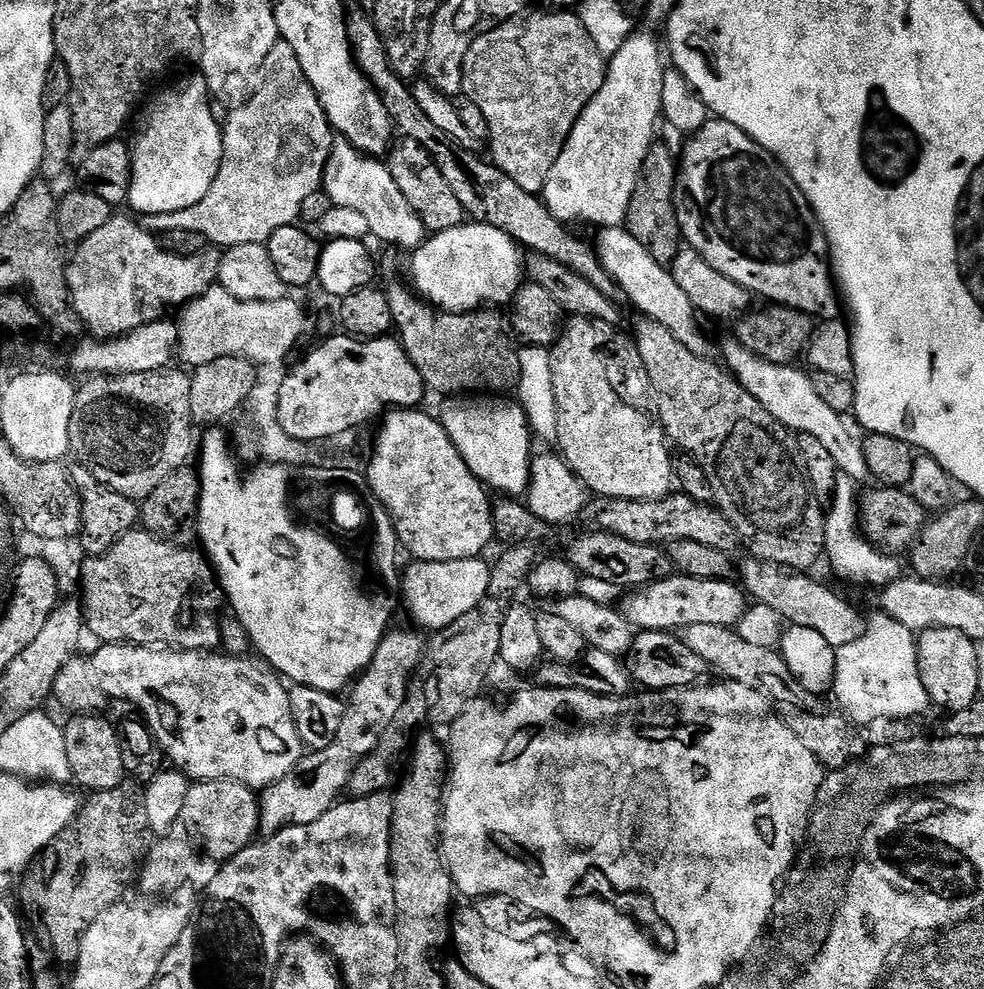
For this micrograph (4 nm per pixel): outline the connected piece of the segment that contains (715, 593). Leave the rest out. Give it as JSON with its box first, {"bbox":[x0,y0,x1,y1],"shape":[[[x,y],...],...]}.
{"bbox":[622,574,750,632],"shape":[[[673,574],[669,580],[651,584],[649,588],[637,591],[633,596],[636,597],[622,608],[622,615],[633,629],[642,632],[672,632],[695,624],[735,629],[750,607],[739,583],[695,580],[692,576],[683,574]]]}

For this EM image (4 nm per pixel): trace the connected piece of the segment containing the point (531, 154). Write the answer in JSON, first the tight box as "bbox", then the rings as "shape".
{"bbox":[463,11,608,194],"shape":[[[529,11],[523,18],[507,20],[499,28],[482,34],[482,38],[478,38],[478,42],[474,42],[474,46],[470,46],[470,50],[464,59],[463,95],[467,99],[472,100],[474,106],[478,106],[478,110],[482,110],[482,114],[486,114],[486,122],[490,122],[491,163],[495,164],[497,168],[501,168],[522,190],[540,194],[543,193],[546,182],[550,178],[550,170],[554,170],[554,162],[558,162],[558,154],[562,154],[564,144],[570,138],[570,134],[574,130],[578,118],[584,113],[588,103],[598,94],[598,90],[602,90],[604,79],[608,73],[608,65],[606,63],[606,57],[599,52],[575,11],[531,12]]]}

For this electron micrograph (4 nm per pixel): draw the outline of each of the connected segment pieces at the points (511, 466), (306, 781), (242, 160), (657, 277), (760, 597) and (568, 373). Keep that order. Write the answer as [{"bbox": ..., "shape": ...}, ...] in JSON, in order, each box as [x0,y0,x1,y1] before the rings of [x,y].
[{"bbox":[438,398,534,498],"shape":[[[448,398],[443,401],[444,409],[438,412],[438,419],[444,425],[450,442],[462,454],[466,466],[475,474],[480,483],[493,493],[503,494],[508,498],[520,498],[528,491],[528,479],[532,473],[534,455],[534,437],[528,426],[528,419],[519,403],[508,401],[508,398]]]},{"bbox":[259,630,426,833],"shape":[[[392,630],[385,634],[368,669],[351,685],[353,704],[345,707],[334,742],[330,742],[326,750],[309,751],[301,756],[293,775],[268,785],[259,793],[261,833],[281,832],[290,826],[310,826],[318,822],[322,814],[336,807],[343,797],[340,795],[345,795],[356,767],[380,745],[390,722],[394,722],[408,701],[412,677],[416,675],[426,651],[426,643],[419,636],[421,633],[416,632]]]},{"bbox":[142,42,334,250],"shape":[[[277,42],[274,50],[268,56],[268,65],[263,73],[260,81],[260,87],[256,93],[252,95],[252,99],[245,100],[225,119],[222,124],[224,133],[224,153],[220,159],[220,169],[214,178],[214,182],[210,186],[210,190],[206,194],[206,198],[202,198],[202,202],[198,202],[194,206],[190,206],[181,212],[171,212],[170,214],[158,214],[157,216],[143,217],[142,223],[144,229],[153,234],[163,234],[173,232],[174,230],[194,230],[194,234],[202,234],[209,242],[209,245],[217,244],[220,250],[227,250],[234,246],[246,246],[247,244],[263,244],[267,245],[268,240],[274,234],[274,230],[279,228],[291,228],[300,220],[300,211],[302,210],[302,202],[306,202],[306,198],[310,198],[310,194],[321,191],[324,182],[324,171],[326,170],[326,162],[332,153],[334,143],[334,133],[332,124],[328,120],[328,115],[322,110],[322,102],[316,97],[314,86],[310,86],[310,82],[303,73],[302,65],[298,60],[298,55],[290,45],[285,42]]]},{"bbox":[594,227,708,357],"shape":[[[627,227],[604,228],[595,234],[597,236],[596,240],[594,239],[594,247],[600,265],[608,271],[610,278],[618,282],[618,286],[624,291],[627,303],[629,305],[632,303],[640,311],[641,317],[666,326],[666,330],[670,330],[672,337],[682,342],[686,350],[707,357],[708,340],[700,329],[701,317],[690,302],[690,298],[686,298],[686,290],[682,290],[682,286],[678,286],[678,282],[672,277],[671,271],[665,265],[654,262],[646,246],[642,246],[638,238],[630,235]]]},{"bbox":[738,558,865,648],"shape":[[[748,558],[744,565],[739,565],[738,576],[742,581],[743,591],[755,603],[770,606],[770,610],[777,612],[789,625],[822,634],[824,643],[832,648],[847,646],[864,635],[865,613],[860,613],[854,605],[843,600],[838,593],[831,592],[826,585],[811,580],[808,577],[811,575],[797,574],[778,564],[766,564],[763,560]]]},{"bbox":[552,318,674,500],"shape":[[[572,318],[565,323],[560,339],[552,345],[552,373],[554,374],[554,394],[556,395],[556,405],[558,406],[558,445],[559,455],[563,456],[565,462],[572,468],[573,474],[583,482],[585,489],[589,493],[595,494],[600,498],[609,500],[661,500],[664,496],[669,495],[674,488],[674,460],[668,453],[670,441],[664,434],[664,427],[660,417],[656,414],[653,404],[652,387],[644,375],[644,366],[640,363],[640,355],[636,349],[635,343],[628,340],[615,327],[608,324],[601,324],[596,320],[585,320]]]}]

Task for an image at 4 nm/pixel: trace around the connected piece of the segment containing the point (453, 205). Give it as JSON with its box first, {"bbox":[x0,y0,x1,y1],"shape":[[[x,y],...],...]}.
{"bbox":[386,138,466,234],"shape":[[[404,138],[399,142],[400,145],[397,143],[391,149],[386,163],[394,182],[398,182],[398,190],[402,190],[406,202],[410,202],[410,206],[414,206],[418,218],[422,218],[425,229],[429,233],[435,234],[454,230],[458,225],[465,223],[466,213],[462,202],[458,202],[454,190],[450,190],[446,178],[442,178],[438,166],[434,166],[430,154],[426,154],[426,150],[422,150],[422,146],[418,146],[418,142],[413,140]]]}

